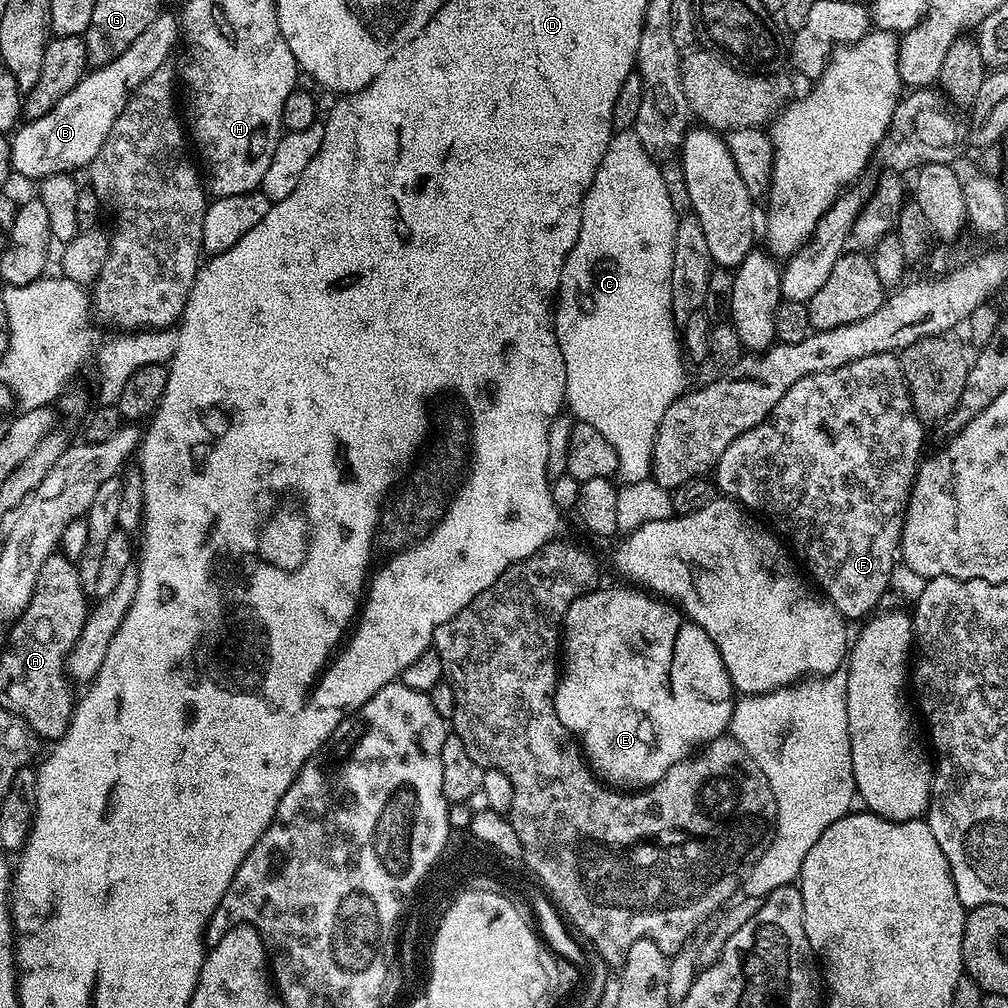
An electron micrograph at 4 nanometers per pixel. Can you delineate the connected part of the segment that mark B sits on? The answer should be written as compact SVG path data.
M119 56L109 64L93 67L80 81L65 94L58 103L42 118L21 123L11 137L12 172L20 176L36 176L35 178L51 176L53 172L71 173L72 168L87 169L96 156L96 150L102 143L106 127L111 123L117 109L124 107L132 90L132 74L129 63L124 56Z

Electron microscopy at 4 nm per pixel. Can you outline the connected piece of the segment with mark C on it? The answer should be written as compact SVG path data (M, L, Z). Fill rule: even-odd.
M620 130L613 135L608 144L606 154L598 166L592 179L592 185L584 194L584 201L580 203L580 229L578 236L564 263L560 275L560 290L554 305L554 327L556 341L562 350L562 362L566 366L566 390L564 398L571 415L579 423L593 426L606 442L610 444L613 455L617 461L617 473L625 483L649 479L652 470L653 446L656 441L657 431L660 429L662 414L670 410L670 406L679 396L684 395L684 360L682 351L682 336L678 331L678 321L672 314L672 251L676 237L676 223L678 211L671 204L670 194L667 190L665 173L660 173L661 165L649 156L644 149L644 142L639 131Z

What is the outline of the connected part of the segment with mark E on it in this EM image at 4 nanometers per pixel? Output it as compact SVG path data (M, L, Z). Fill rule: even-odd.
M597 587L595 590L585 592L583 596L577 596L575 600L570 602L562 625L566 635L562 640L562 671L556 682L554 706L558 714L558 722L562 722L562 726L566 726L569 734L580 739L578 744L583 755L589 765L605 781L616 786L624 786L620 784L651 786L659 782L678 761L685 759L693 750L699 749L705 742L711 742L729 731L734 707L734 689L728 668L720 656L720 648L715 639L709 636L701 625L699 628L696 624L680 624L678 609L671 608L670 605L663 604L662 601L655 600L654 597L647 596L644 592L639 592L639 590L644 591L639 587L628 587L632 588L598 589L599 587Z

